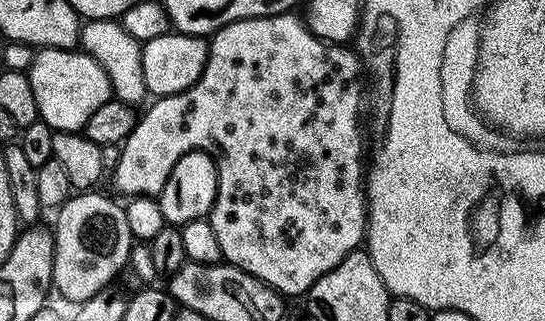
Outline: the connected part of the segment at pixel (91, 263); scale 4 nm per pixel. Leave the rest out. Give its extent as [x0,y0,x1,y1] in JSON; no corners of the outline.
[52,192,134,304]

